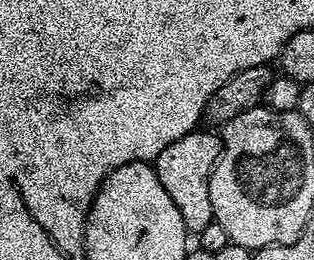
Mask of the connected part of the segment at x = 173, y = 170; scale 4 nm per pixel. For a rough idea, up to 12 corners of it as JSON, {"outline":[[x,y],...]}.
{"outline":[[198,128],[155,160],[190,235],[213,222],[220,133]]}

